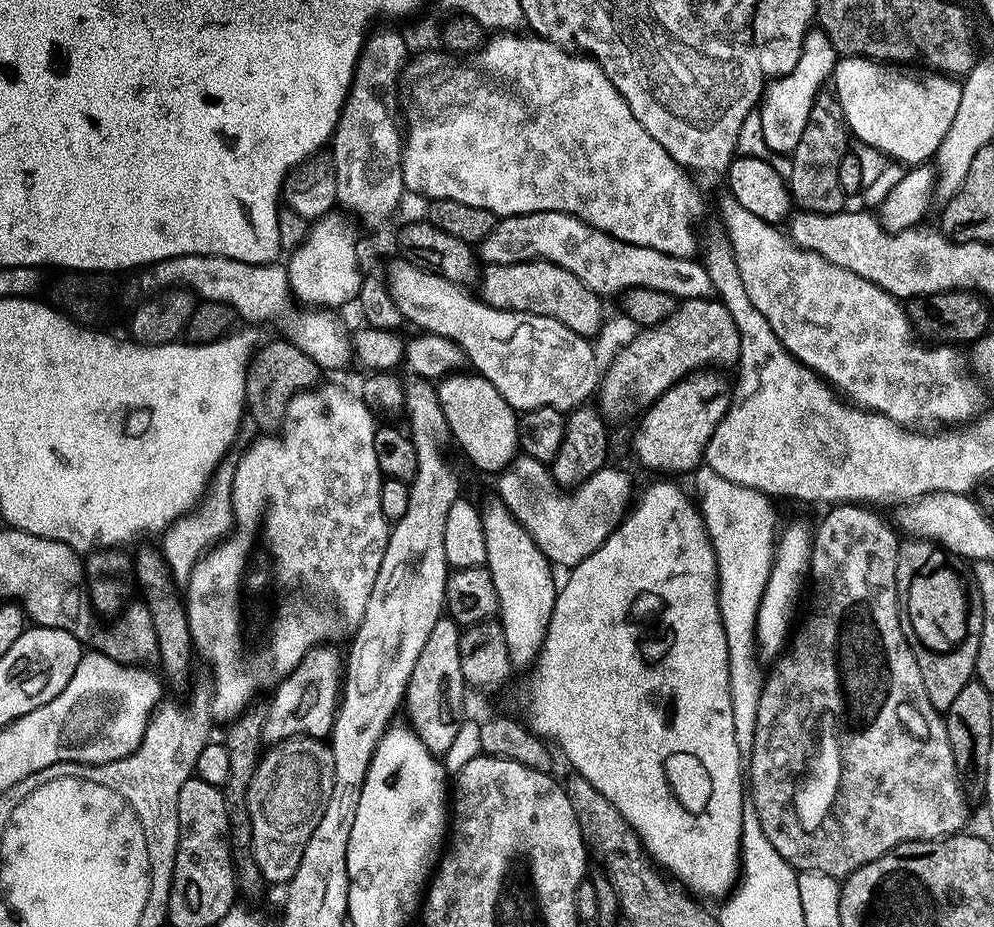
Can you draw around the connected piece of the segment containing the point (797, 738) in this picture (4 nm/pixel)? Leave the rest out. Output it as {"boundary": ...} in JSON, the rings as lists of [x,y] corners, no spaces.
{"boundary":[[[853,502],[853,503],[850,503],[850,504],[837,504],[837,505],[835,505],[835,506],[832,506],[832,507],[829,507],[829,508],[828,508],[828,509],[827,509],[827,511],[825,511],[825,512],[828,512],[828,513],[826,513],[826,514],[825,514],[825,516],[824,516],[824,517],[822,517],[822,518],[821,518],[821,520],[820,520],[820,525],[818,525],[818,526],[817,526],[817,528],[816,528],[816,532],[815,532],[815,528],[814,528],[814,535],[813,535],[813,536],[812,536],[812,537],[811,537],[811,540],[810,540],[810,588],[811,588],[811,584],[812,584],[812,605],[810,605],[810,606],[809,606],[809,608],[808,608],[808,617],[806,617],[806,618],[805,618],[805,620],[804,620],[804,625],[802,625],[802,626],[801,626],[801,628],[800,628],[800,629],[798,629],[798,628],[799,628],[799,627],[797,627],[797,628],[796,628],[796,629],[795,629],[795,631],[793,631],[793,632],[792,632],[792,633],[791,633],[791,636],[790,636],[790,639],[789,639],[789,640],[788,640],[788,641],[787,641],[787,644],[786,644],[786,647],[785,647],[785,648],[784,648],[784,649],[783,649],[783,651],[781,651],[781,653],[780,653],[780,655],[779,655],[779,656],[777,656],[777,657],[775,657],[775,660],[774,660],[774,663],[773,663],[773,664],[776,664],[776,665],[774,665],[774,666],[773,666],[773,668],[772,668],[772,669],[770,669],[770,670],[769,670],[769,672],[768,672],[768,677],[766,677],[766,678],[765,678],[765,679],[764,679],[764,677],[763,677],[763,680],[762,680],[762,683],[761,683],[761,685],[760,685],[760,697],[759,697],[759,698],[758,698],[758,714],[757,714],[757,715],[756,715],[756,725],[755,725],[755,726],[754,726],[754,746],[753,746],[753,747],[752,747],[752,753],[750,753],[750,754],[749,754],[749,756],[748,756],[748,757],[747,757],[747,758],[746,758],[746,788],[747,788],[747,791],[748,791],[748,792],[749,792],[749,793],[750,793],[750,808],[751,808],[751,811],[753,811],[753,812],[755,812],[755,814],[756,814],[756,817],[757,817],[757,818],[758,818],[758,822],[759,822],[759,823],[760,823],[760,825],[761,825],[761,826],[762,826],[762,834],[766,834],[766,838],[767,838],[767,839],[768,839],[768,841],[769,841],[769,842],[770,842],[770,846],[774,846],[774,850],[778,850],[778,854],[782,854],[782,858],[786,858],[786,862],[787,862],[787,863],[788,863],[788,865],[789,865],[789,866],[791,866],[791,868],[794,868],[794,869],[796,869],[796,871],[797,871],[797,873],[801,873],[801,872],[821,872],[821,873],[822,873],[822,874],[824,874],[824,875],[826,875],[826,876],[834,876],[834,877],[837,877],[837,878],[843,878],[843,877],[846,877],[846,876],[849,876],[849,875],[850,875],[850,874],[851,874],[851,873],[852,873],[852,872],[853,872],[853,871],[854,871],[854,870],[858,870],[858,869],[859,869],[859,868],[861,868],[861,867],[862,867],[862,866],[866,866],[866,865],[867,865],[867,864],[869,864],[869,863],[870,863],[870,862],[874,862],[874,858],[882,858],[882,854],[886,854],[886,853],[887,853],[887,852],[889,852],[889,851],[890,851],[890,849],[891,849],[891,848],[897,848],[897,846],[898,846],[898,845],[899,845],[899,844],[905,844],[905,843],[906,843],[906,842],[910,842],[910,841],[911,841],[911,840],[943,840],[943,839],[944,839],[944,837],[946,837],[946,836],[955,836],[955,835],[957,835],[957,834],[960,834],[960,833],[963,833],[963,832],[964,832],[964,831],[965,831],[965,828],[964,828],[964,823],[966,823],[966,822],[967,822],[967,820],[968,820],[968,804],[967,804],[967,802],[966,802],[966,801],[964,801],[964,792],[963,792],[963,790],[962,790],[962,789],[960,789],[960,787],[962,787],[962,781],[961,781],[961,779],[960,779],[960,777],[959,777],[959,775],[958,775],[958,773],[957,773],[957,771],[956,771],[956,763],[955,763],[955,762],[954,762],[954,754],[953,754],[953,753],[952,753],[952,751],[951,751],[951,750],[950,750],[950,738],[949,738],[949,737],[948,737],[948,731],[947,731],[947,730],[946,730],[946,726],[945,726],[945,725],[944,725],[944,716],[943,716],[943,715],[941,715],[941,713],[939,713],[939,712],[937,712],[937,711],[936,711],[936,708],[935,708],[935,707],[934,707],[934,706],[930,706],[930,698],[926,698],[926,686],[925,686],[925,685],[924,685],[924,683],[923,683],[923,682],[922,682],[922,674],[921,674],[921,673],[920,673],[920,671],[919,671],[919,670],[918,670],[918,662],[917,662],[917,661],[916,661],[916,659],[915,659],[915,658],[914,658],[914,654],[913,654],[913,653],[912,653],[912,648],[911,648],[911,647],[910,647],[910,645],[908,645],[908,640],[907,640],[907,638],[906,638],[906,637],[905,637],[905,636],[904,636],[904,625],[903,625],[903,623],[902,623],[902,617],[901,617],[901,615],[900,615],[900,606],[899,606],[899,603],[898,603],[898,593],[897,593],[897,591],[896,591],[896,582],[895,582],[895,572],[896,572],[896,549],[897,549],[897,547],[898,547],[898,539],[897,539],[897,540],[896,540],[896,536],[897,536],[897,533],[896,533],[896,532],[895,532],[895,531],[893,531],[893,529],[892,529],[892,528],[891,528],[891,527],[890,527],[890,524],[889,524],[889,528],[890,528],[890,529],[888,529],[888,524],[887,524],[887,522],[886,522],[886,521],[884,521],[884,520],[883,520],[883,518],[882,518],[882,517],[880,517],[880,516],[875,516],[875,514],[874,514],[874,513],[872,513],[872,512],[871,512],[871,511],[872,511],[872,512],[875,512],[875,511],[873,511],[873,509],[872,509],[872,508],[871,508],[871,507],[868,507],[868,506],[861,506],[861,505],[860,505],[860,504],[859,504],[859,503],[856,503],[856,502]]]}

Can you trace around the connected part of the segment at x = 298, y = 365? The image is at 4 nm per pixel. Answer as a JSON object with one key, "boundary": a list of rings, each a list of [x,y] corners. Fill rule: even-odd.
{"boundary":[[[291,339],[272,340],[269,344],[268,341],[261,343],[252,357],[252,363],[248,366],[244,395],[247,415],[250,420],[252,416],[261,433],[279,433],[292,399],[301,390],[317,387],[321,379],[319,376],[322,376],[320,367],[299,346],[293,344]]]}

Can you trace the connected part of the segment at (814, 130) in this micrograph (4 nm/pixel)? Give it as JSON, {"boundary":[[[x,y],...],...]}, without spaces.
{"boundary":[[[835,95],[817,96],[808,115],[808,124],[790,153],[792,165],[786,183],[792,193],[792,203],[797,209],[817,212],[820,215],[845,211],[846,193],[838,182],[838,166],[846,155],[847,148],[844,147],[847,146],[848,140],[850,141],[850,133]]]}

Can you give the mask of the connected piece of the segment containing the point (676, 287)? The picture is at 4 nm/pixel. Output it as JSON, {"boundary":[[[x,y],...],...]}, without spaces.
{"boundary":[[[531,212],[521,216],[505,216],[497,219],[494,230],[486,234],[486,238],[478,245],[478,256],[485,265],[517,264],[527,260],[545,260],[551,264],[562,266],[562,270],[570,270],[574,278],[583,282],[590,291],[601,298],[615,297],[629,288],[653,288],[676,297],[677,301],[703,300],[713,295],[712,283],[705,272],[703,263],[692,261],[688,256],[671,256],[658,250],[650,250],[646,246],[634,246],[606,234],[602,230],[592,228],[585,220],[571,216],[565,212]]]}

